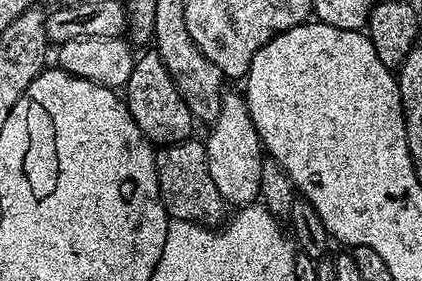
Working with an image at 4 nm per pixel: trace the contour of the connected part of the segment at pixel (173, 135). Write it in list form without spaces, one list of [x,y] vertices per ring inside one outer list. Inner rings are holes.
[[[155,49],[144,52],[145,55],[136,60],[131,69],[131,77],[123,88],[123,98],[129,106],[129,112],[145,138],[154,145],[181,143],[194,134],[195,120],[191,109],[187,109],[187,101],[179,93],[175,81],[171,81],[171,73],[167,65],[163,65],[163,57]]]

